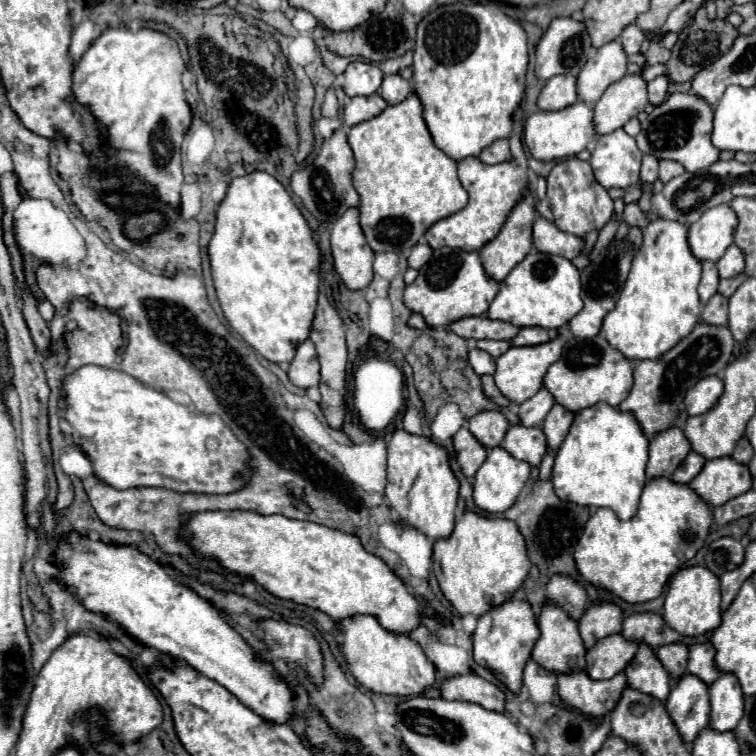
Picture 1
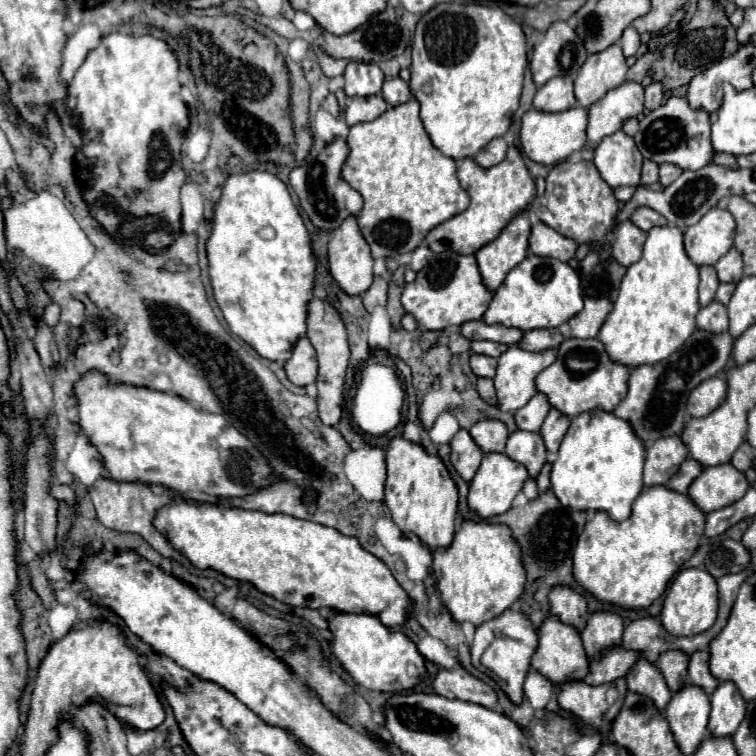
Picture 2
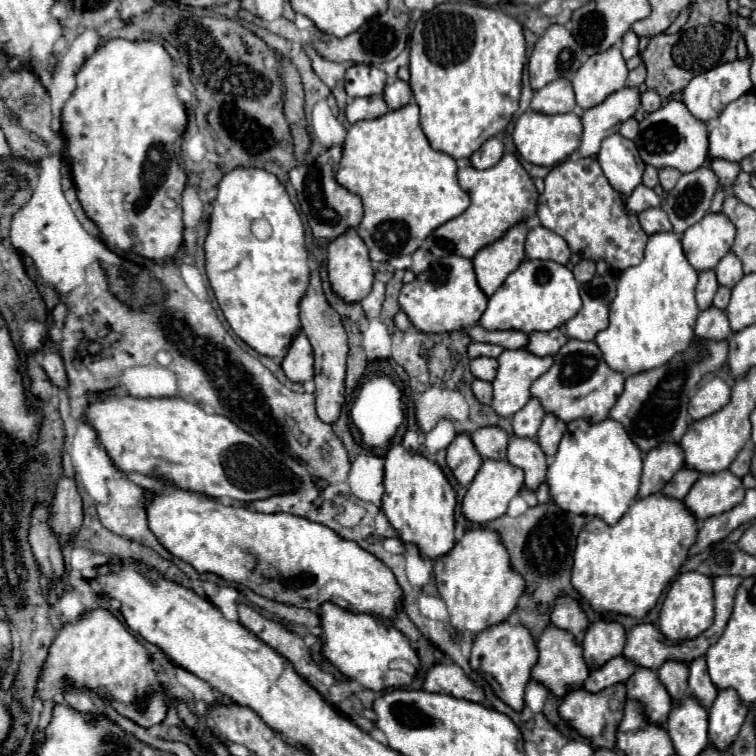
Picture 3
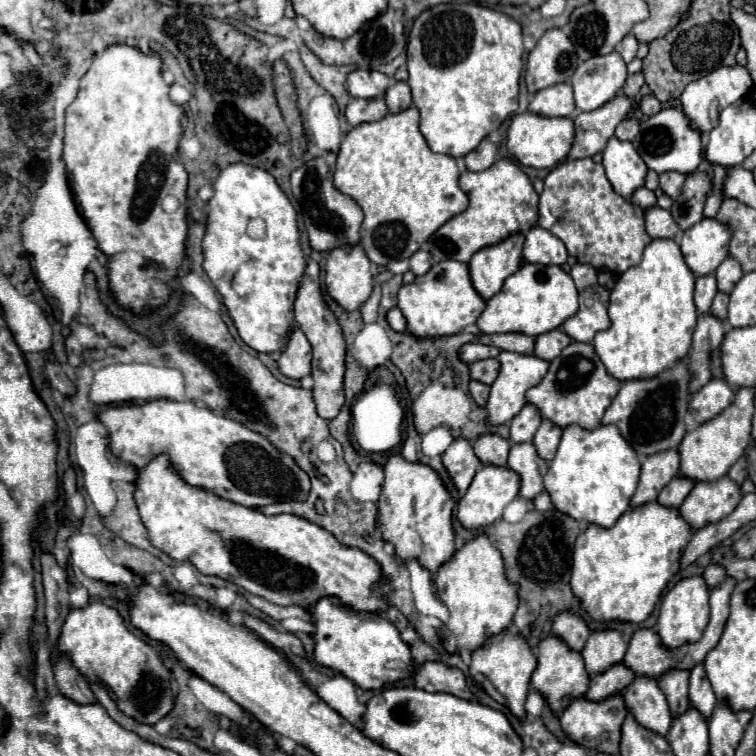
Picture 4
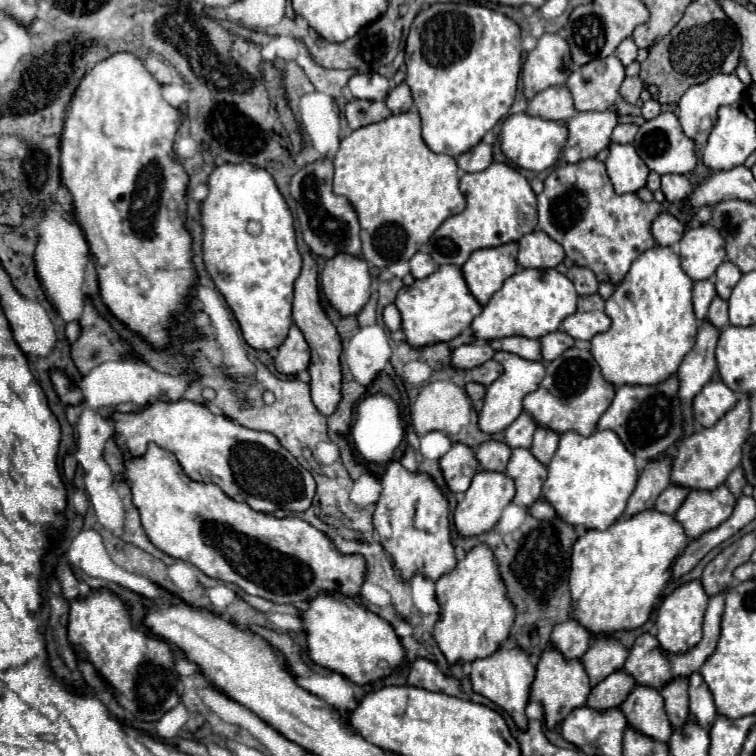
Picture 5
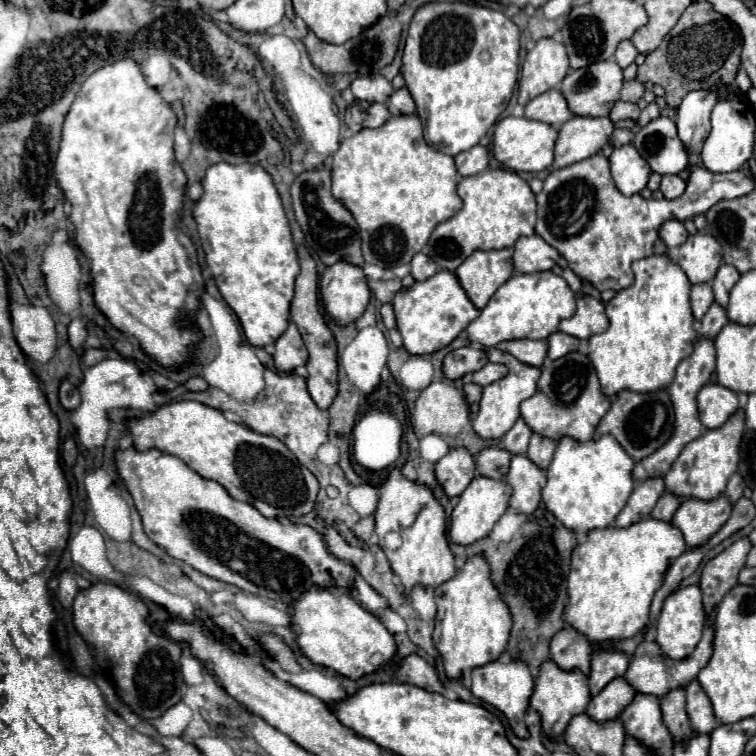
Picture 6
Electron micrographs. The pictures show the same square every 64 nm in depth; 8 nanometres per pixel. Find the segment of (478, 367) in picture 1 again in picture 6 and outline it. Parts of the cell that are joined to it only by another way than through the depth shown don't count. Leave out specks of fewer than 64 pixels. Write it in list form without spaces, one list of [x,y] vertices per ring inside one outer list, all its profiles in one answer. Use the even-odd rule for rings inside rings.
[[[488,362],[484,368],[480,368],[478,372],[472,374],[472,380],[480,386],[488,386],[496,380],[500,380],[502,376],[508,374],[508,368],[504,368],[504,364],[494,364],[494,362]]]

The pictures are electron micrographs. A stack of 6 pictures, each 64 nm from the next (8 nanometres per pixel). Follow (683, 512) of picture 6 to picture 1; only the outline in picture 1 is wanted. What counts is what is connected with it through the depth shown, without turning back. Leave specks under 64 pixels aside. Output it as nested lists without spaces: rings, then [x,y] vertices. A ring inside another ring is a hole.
[[[732,456],[706,460],[702,472],[690,482],[704,500],[720,506],[752,488],[752,474],[746,464],[736,462]]]

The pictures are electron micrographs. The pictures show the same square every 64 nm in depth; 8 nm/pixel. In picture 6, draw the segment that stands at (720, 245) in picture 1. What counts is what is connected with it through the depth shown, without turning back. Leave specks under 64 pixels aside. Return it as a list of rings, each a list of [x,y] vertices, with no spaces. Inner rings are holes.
[[[690,234],[678,250],[678,264],[692,284],[714,280],[716,270],[722,264],[722,246],[712,234]]]

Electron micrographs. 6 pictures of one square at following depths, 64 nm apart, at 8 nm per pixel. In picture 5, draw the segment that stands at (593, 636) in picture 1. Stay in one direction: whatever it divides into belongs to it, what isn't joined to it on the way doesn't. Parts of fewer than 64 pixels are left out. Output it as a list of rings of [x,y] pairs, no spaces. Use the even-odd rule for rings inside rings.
[[[596,636],[582,658],[590,684],[598,684],[604,676],[608,676],[608,672],[622,668],[626,656],[628,650],[614,636]]]

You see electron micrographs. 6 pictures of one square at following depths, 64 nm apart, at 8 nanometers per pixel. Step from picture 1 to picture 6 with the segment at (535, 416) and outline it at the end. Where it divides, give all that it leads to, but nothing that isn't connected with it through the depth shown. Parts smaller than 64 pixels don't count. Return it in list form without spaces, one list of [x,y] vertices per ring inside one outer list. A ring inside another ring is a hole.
[[[518,418],[516,424],[504,434],[502,446],[504,446],[510,454],[524,454],[524,452],[528,450],[530,436],[532,436],[532,430],[528,428],[528,424],[524,424],[522,418]]]

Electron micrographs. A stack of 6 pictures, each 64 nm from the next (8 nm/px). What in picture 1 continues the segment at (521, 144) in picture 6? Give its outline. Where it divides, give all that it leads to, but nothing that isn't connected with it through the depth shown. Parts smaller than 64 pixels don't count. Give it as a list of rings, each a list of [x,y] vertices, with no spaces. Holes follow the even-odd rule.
[[[582,100],[558,112],[538,110],[530,118],[526,118],[524,124],[524,142],[530,148],[532,156],[538,160],[560,160],[560,158],[576,156],[580,150],[586,150],[586,144],[592,142],[594,138],[596,138],[594,110]]]

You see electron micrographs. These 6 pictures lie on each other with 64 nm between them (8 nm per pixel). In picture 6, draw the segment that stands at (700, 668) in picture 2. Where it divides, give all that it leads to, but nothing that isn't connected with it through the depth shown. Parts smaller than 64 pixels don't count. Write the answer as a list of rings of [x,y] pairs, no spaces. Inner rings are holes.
[[[692,680],[686,686],[686,708],[688,708],[690,724],[692,724],[692,728],[696,728],[696,732],[708,734],[708,732],[712,732],[712,728],[716,728],[718,720],[714,716],[712,702],[698,680]]]

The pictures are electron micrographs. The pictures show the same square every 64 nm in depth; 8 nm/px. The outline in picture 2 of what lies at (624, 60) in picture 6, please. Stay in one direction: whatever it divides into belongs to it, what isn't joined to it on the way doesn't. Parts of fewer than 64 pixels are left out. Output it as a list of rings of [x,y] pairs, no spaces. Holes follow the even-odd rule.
[[[628,26],[620,38],[620,46],[624,50],[624,56],[634,56],[640,46],[640,34],[636,32],[634,26]]]

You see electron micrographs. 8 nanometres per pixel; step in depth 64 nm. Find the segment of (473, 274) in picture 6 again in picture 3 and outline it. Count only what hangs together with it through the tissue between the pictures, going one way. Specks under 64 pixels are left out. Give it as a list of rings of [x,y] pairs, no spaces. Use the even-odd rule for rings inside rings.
[[[518,222],[500,240],[484,246],[472,258],[478,286],[484,290],[486,296],[492,296],[506,280],[506,276],[514,272],[526,258],[524,254],[526,234],[528,234],[526,222]]]

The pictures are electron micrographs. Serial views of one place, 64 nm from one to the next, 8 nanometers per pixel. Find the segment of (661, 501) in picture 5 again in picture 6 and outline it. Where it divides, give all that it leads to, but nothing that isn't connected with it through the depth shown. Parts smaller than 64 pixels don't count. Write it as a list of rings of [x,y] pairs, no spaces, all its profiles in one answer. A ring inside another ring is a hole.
[[[664,492],[660,496],[660,500],[656,502],[656,506],[652,510],[652,516],[660,518],[660,520],[672,520],[678,506],[680,506],[680,496],[672,496],[672,492]]]

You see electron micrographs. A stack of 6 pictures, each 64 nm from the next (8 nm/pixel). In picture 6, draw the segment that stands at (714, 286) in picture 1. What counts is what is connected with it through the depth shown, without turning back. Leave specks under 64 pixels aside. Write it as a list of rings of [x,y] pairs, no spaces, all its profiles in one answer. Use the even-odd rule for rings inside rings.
[[[708,282],[692,286],[690,304],[692,304],[692,312],[694,312],[696,320],[702,320],[702,316],[706,314],[706,310],[710,308],[712,302],[714,302],[714,292],[712,292],[712,286]]]

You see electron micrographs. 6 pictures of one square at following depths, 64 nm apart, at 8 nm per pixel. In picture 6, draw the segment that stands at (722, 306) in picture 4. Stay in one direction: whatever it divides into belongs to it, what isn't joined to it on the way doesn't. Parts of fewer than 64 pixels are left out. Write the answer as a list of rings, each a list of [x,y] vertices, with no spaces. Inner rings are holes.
[[[714,302],[714,304],[710,306],[710,310],[706,312],[706,316],[702,318],[702,330],[700,330],[700,336],[714,338],[726,324],[728,324],[726,310],[724,310],[718,302]]]

